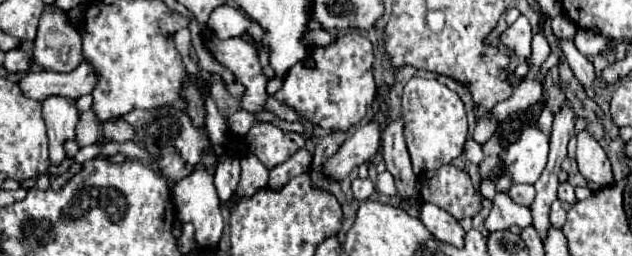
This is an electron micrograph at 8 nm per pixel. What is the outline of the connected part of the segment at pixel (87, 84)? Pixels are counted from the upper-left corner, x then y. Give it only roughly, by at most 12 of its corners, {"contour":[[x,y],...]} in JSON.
{"contour":[[90,64],[68,74],[26,72],[18,86],[26,98],[80,98],[94,90]]}

